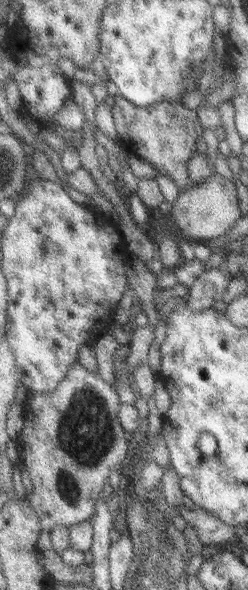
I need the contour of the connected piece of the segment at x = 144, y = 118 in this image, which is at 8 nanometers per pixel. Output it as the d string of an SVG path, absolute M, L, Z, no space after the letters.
M116 95L111 101L111 114L116 139L126 154L133 153L148 165L152 165L160 178L174 182L180 191L192 186L187 178L186 162L196 153L196 138L201 137L204 129L195 110L186 109L181 103L168 101L136 108Z

